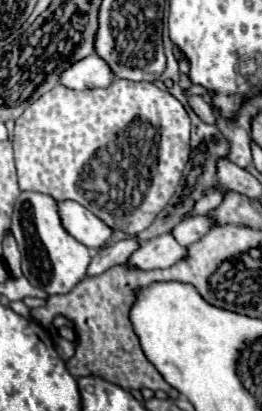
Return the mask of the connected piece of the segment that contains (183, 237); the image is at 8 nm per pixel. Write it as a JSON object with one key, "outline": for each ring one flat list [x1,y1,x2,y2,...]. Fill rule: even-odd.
{"outline":[[194,216,194,218,182,220,182,222,172,230,172,236,176,238,178,244,184,244,184,248,188,248,188,246,194,244,196,240,200,240,210,228,212,228,212,220,210,220,208,216]]}

